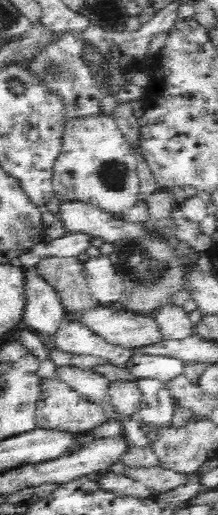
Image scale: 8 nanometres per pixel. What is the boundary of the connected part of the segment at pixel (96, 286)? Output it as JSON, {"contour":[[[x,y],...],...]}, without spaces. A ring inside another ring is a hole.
{"contour":[[[99,255],[84,262],[88,288],[95,300],[102,305],[116,304],[121,299],[122,282],[108,256]]]}

